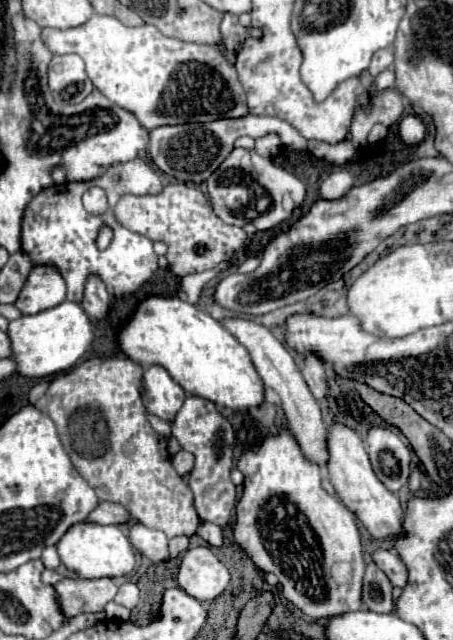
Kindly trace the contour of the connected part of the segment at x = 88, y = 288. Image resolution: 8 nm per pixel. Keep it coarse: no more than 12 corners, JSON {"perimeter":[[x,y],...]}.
{"perimeter":[[88,275],[82,307],[92,319],[102,319],[110,295],[98,275]]}

